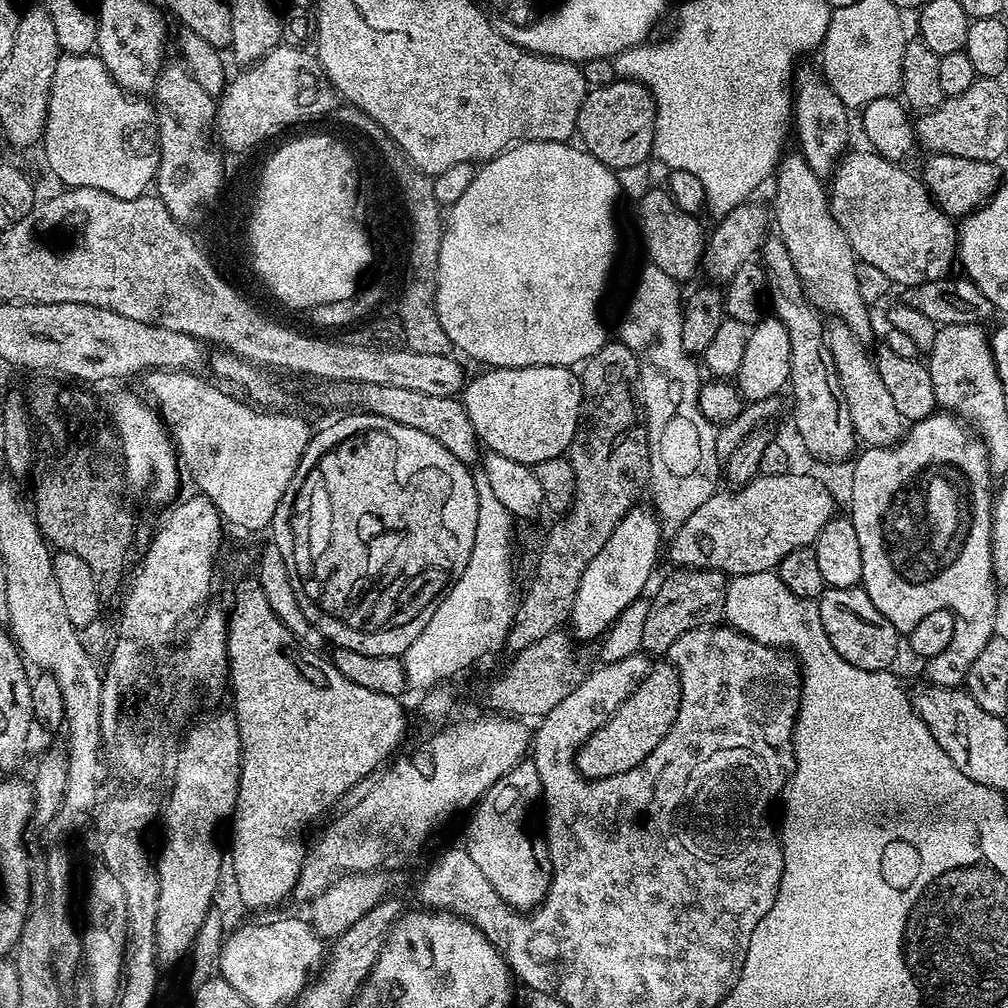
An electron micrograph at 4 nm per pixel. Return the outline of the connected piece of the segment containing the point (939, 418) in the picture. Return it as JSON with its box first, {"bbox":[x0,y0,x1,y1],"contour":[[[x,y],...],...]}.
{"bbox":[850,410,998,688],"contour":[[[937,410],[915,421],[899,443],[886,448],[865,447],[863,451],[855,457],[856,465],[852,468],[850,511],[854,531],[858,533],[858,546],[862,546],[860,584],[870,602],[886,614],[901,634],[912,632],[933,610],[951,608],[955,612],[954,638],[950,638],[950,646],[923,666],[929,685],[959,688],[965,683],[978,654],[997,631],[995,586],[998,581],[992,562],[994,477],[988,465],[986,446],[960,416]]]}

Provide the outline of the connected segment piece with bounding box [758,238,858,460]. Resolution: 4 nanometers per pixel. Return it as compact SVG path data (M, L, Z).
M765 239L758 260L764 269L766 296L772 299L775 319L780 320L790 334L790 392L792 388L792 400L796 403L792 408L792 420L796 423L796 432L805 450L820 460L844 460L848 455L851 457L857 451L858 439L850 408L844 401L834 358L827 345L825 321L820 321L821 313L809 300L803 282L797 270L794 270L793 259L781 239Z

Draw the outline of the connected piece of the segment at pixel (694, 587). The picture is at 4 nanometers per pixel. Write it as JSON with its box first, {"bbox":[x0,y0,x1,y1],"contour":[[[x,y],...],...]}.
{"bbox":[641,568,729,653],"contour":[[[680,568],[672,570],[660,584],[660,589],[650,597],[645,626],[642,629],[641,649],[644,652],[667,653],[679,636],[695,628],[716,626],[724,620],[726,590],[729,577],[715,570]]]}

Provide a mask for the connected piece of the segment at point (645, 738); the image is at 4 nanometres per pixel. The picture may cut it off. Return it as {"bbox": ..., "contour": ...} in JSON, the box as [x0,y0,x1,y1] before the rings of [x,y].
{"bbox":[576,660,681,780],"contour":[[[666,660],[653,666],[636,689],[633,687],[626,701],[619,703],[613,711],[610,720],[603,721],[600,728],[592,732],[582,747],[576,752],[576,768],[581,776],[590,780],[604,780],[606,777],[625,773],[634,766],[638,766],[658,746],[659,742],[669,733],[670,728],[677,720],[678,710],[681,706],[681,680],[677,670]]]}

